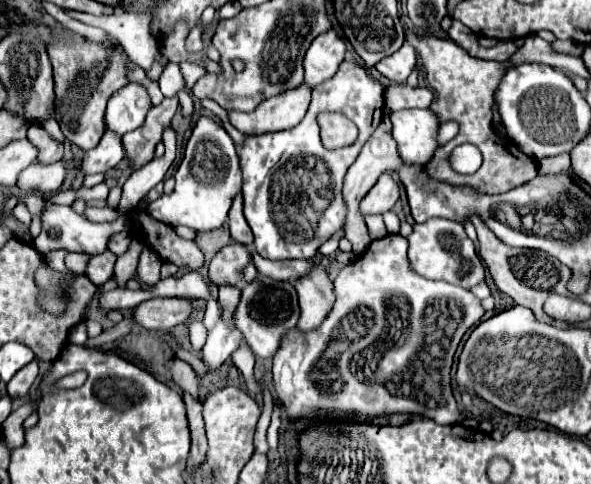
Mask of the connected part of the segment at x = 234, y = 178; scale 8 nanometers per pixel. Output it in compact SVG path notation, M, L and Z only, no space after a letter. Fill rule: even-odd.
M210 117L198 119L174 179L176 179L174 191L170 195L162 195L160 199L148 205L148 213L156 221L162 221L172 227L184 225L198 233L212 231L224 225L232 201L236 193L240 193L242 179L240 179L240 165L238 165L234 141L230 139L230 135L224 131L222 125L218 125Z

